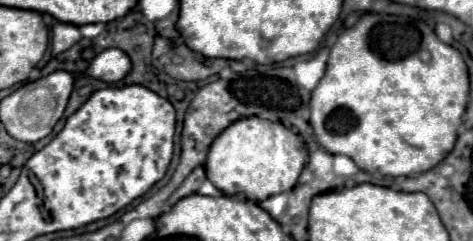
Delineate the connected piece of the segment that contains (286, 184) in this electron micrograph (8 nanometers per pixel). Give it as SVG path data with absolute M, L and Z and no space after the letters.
M250 116L236 120L212 142L206 162L206 176L226 196L242 194L248 200L262 202L268 196L292 190L306 160L308 152L290 128L280 122Z

